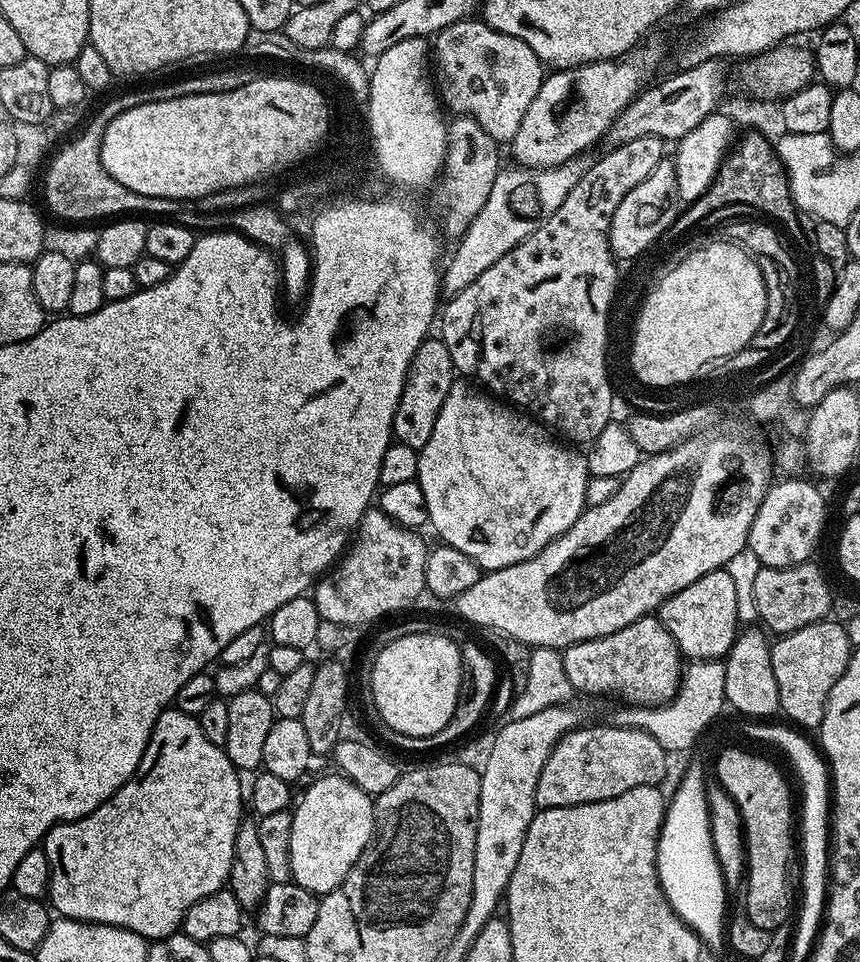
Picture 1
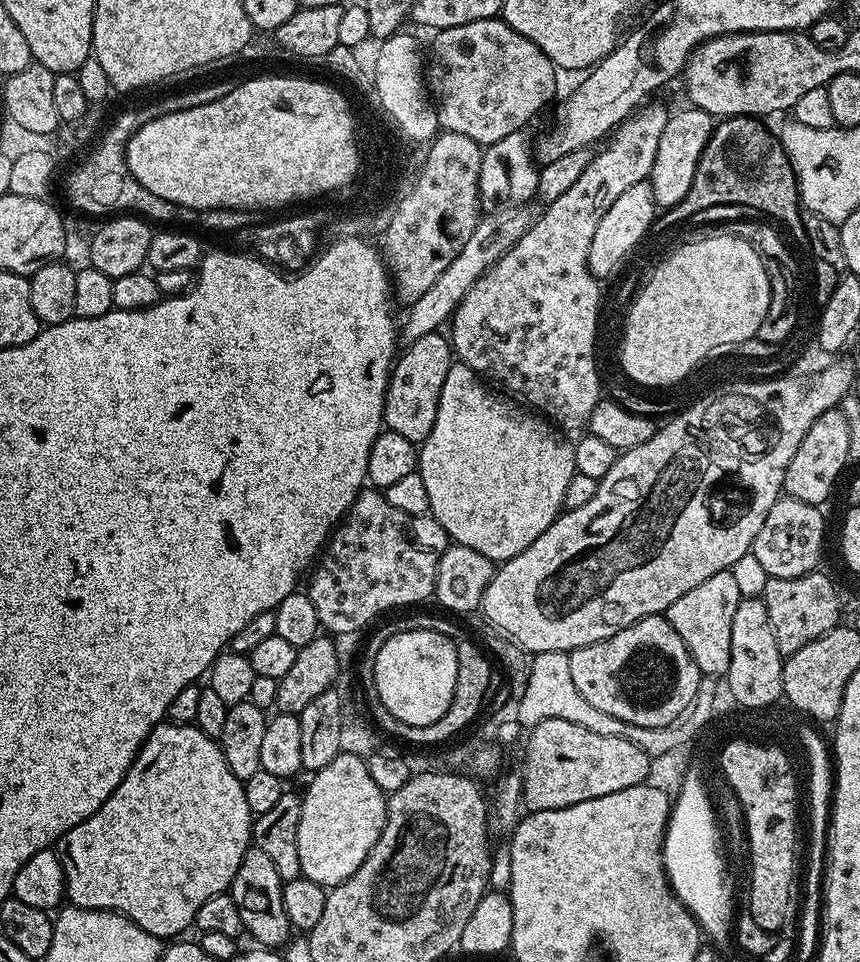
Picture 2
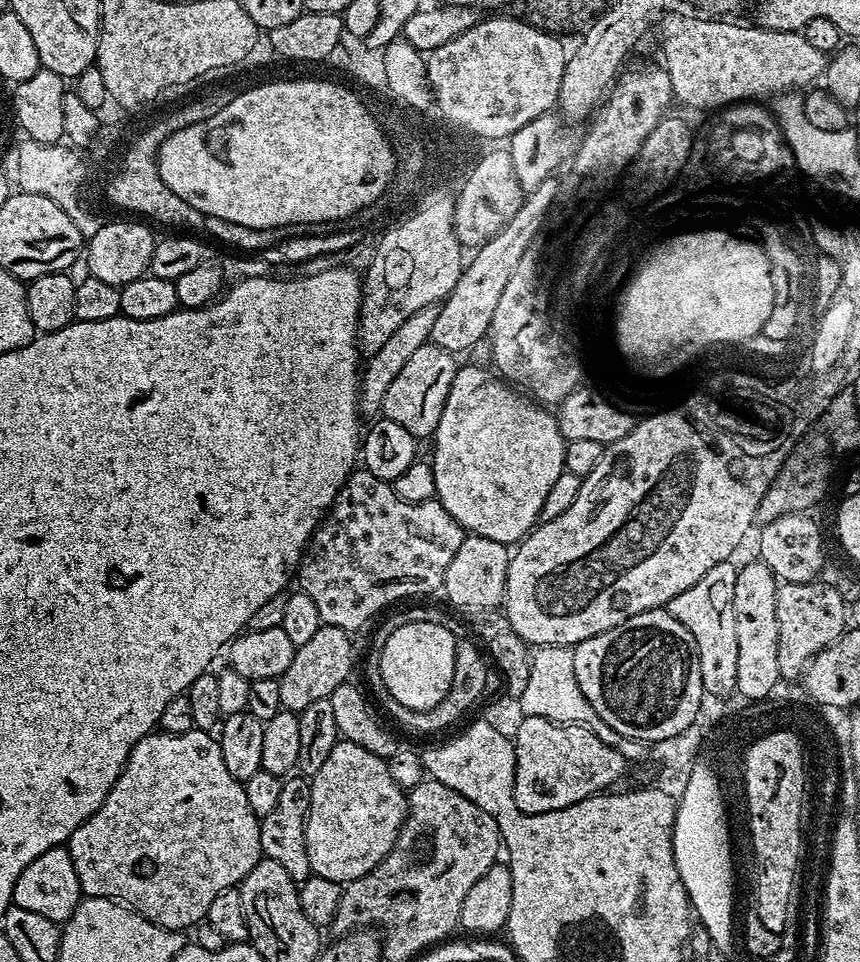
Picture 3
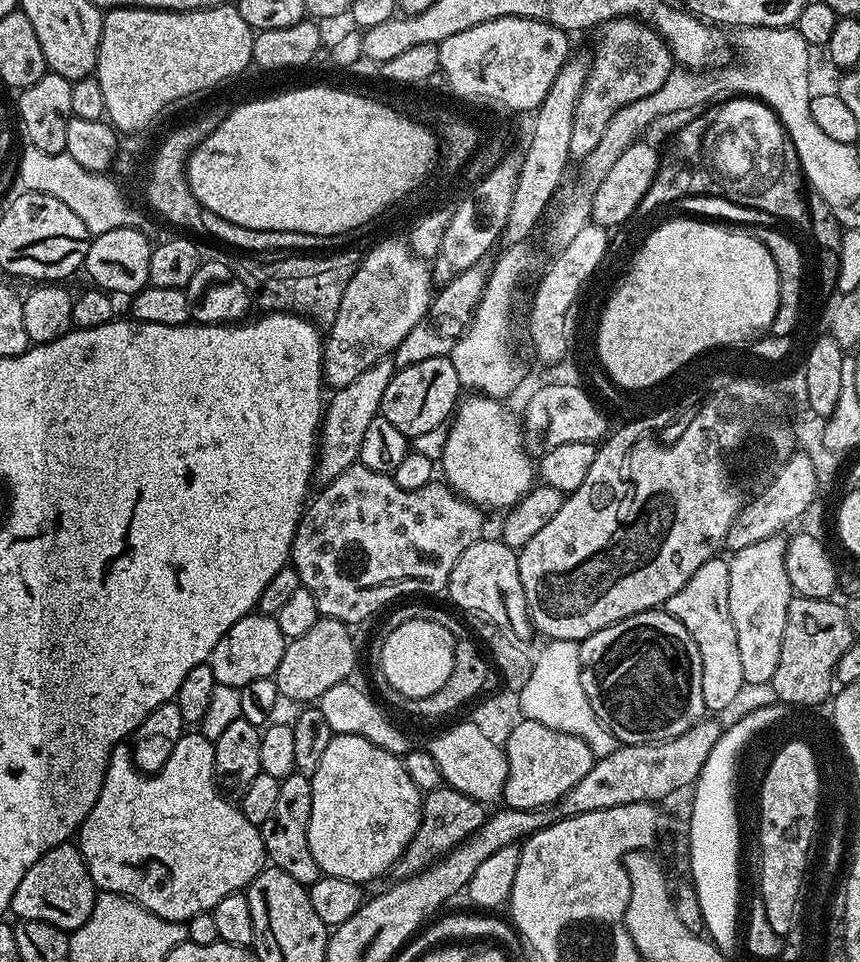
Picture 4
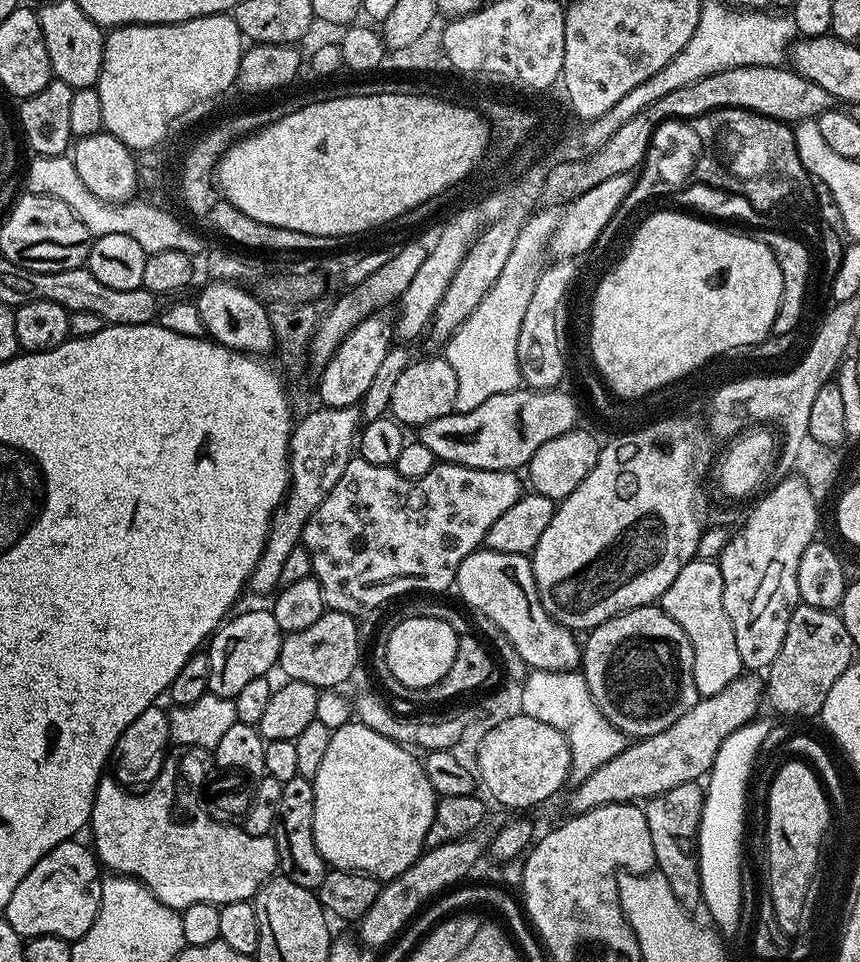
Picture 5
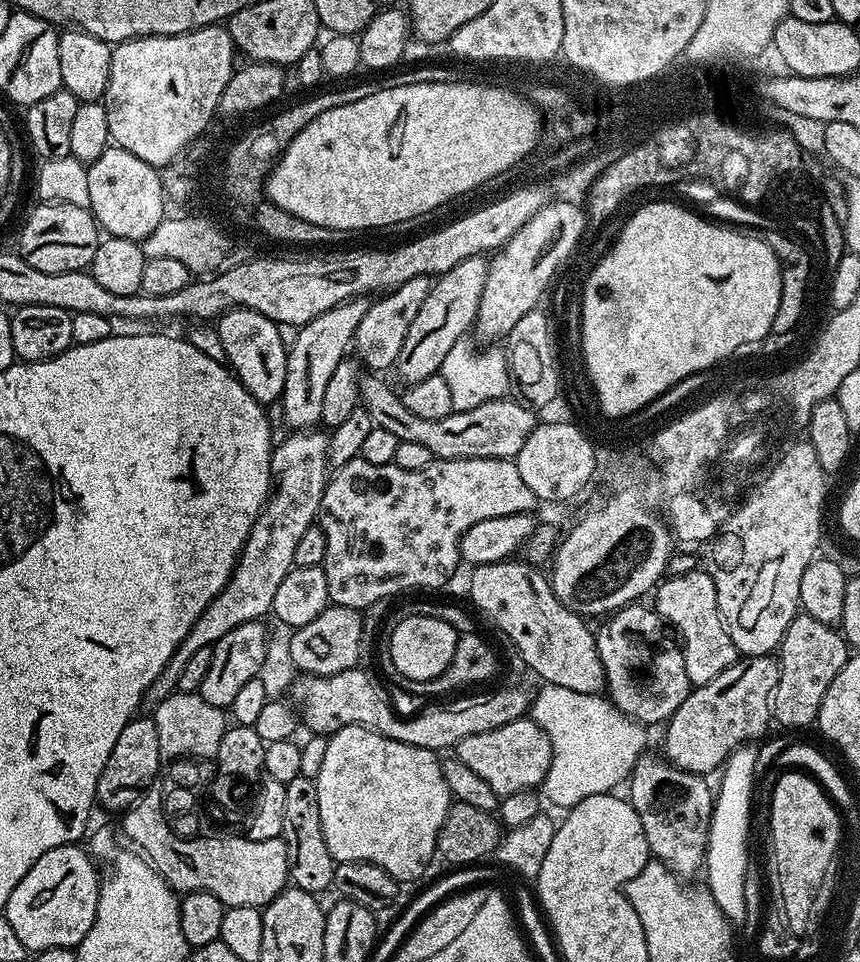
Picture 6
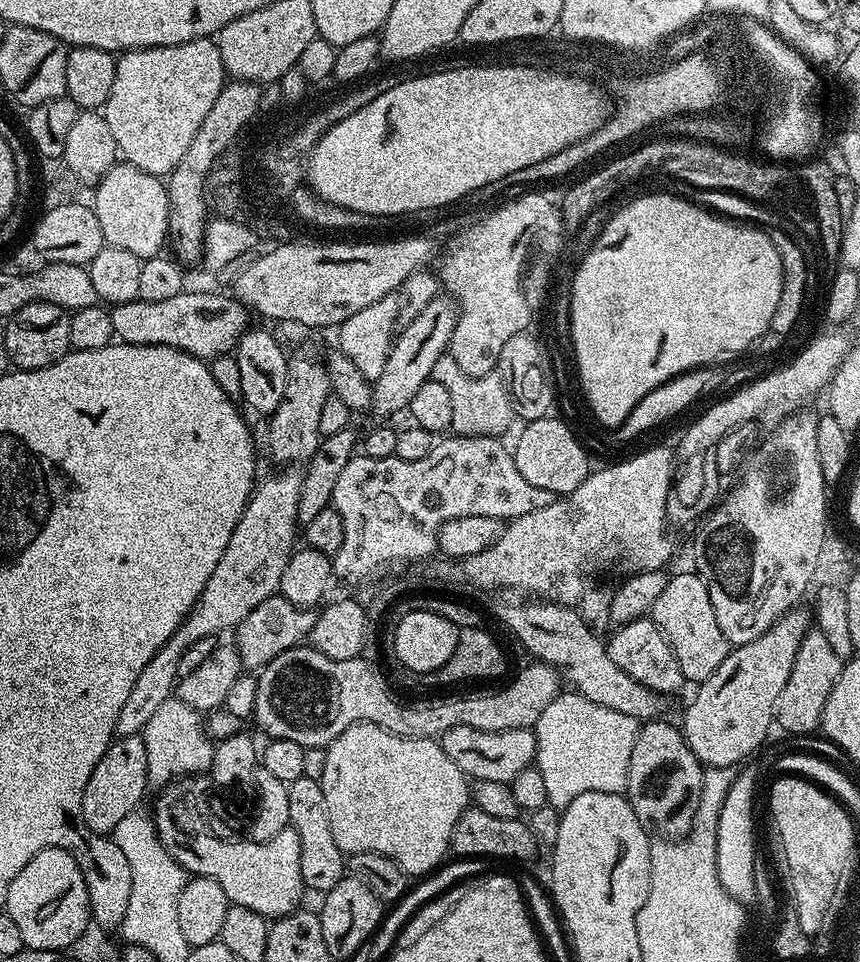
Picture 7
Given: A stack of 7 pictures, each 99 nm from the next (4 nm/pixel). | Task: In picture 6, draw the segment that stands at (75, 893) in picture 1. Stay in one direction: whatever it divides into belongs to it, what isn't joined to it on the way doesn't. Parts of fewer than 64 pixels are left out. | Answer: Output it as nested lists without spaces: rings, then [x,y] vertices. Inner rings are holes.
[[[176,758],[165,763],[140,799],[123,813],[124,832],[177,893],[209,892],[230,908],[254,906],[263,909],[289,887],[286,842],[283,838],[254,842],[244,834],[207,836],[196,828],[188,828],[184,820],[196,820],[200,816],[196,809],[199,766],[192,758]]]

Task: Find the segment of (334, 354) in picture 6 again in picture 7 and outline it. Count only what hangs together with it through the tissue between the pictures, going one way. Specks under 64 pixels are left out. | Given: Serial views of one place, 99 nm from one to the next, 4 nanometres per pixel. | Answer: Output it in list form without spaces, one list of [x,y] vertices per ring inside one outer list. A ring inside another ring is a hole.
[[[310,349],[292,352],[286,374],[286,394],[278,402],[278,410],[270,413],[272,420],[268,424],[268,448],[277,460],[277,465],[288,466],[293,462],[307,462],[318,450],[322,439],[318,430],[318,421],[322,406],[332,392],[332,383],[328,381],[328,370],[322,356]]]

